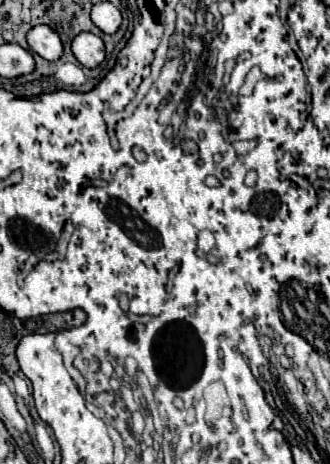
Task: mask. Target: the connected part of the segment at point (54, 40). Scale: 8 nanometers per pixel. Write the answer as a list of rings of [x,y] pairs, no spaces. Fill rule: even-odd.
[[[34,26],[28,32],[28,44],[38,56],[50,62],[56,62],[64,52],[60,36],[50,26]]]

